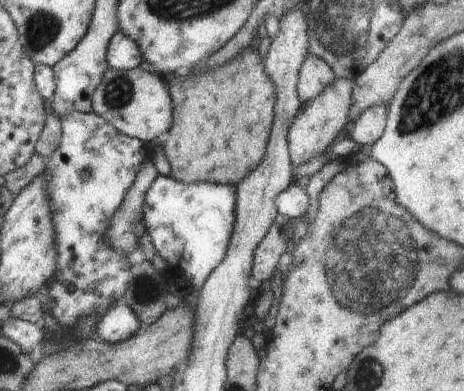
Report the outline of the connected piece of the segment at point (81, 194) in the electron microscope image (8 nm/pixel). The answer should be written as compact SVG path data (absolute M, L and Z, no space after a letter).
M94 112L68 113L60 122L60 146L47 164L52 176L50 194L58 268L41 299L46 304L44 309L58 324L72 328L88 314L95 311L104 314L128 288L129 253L112 251L106 234L149 154L148 146L142 140L122 134L113 123Z

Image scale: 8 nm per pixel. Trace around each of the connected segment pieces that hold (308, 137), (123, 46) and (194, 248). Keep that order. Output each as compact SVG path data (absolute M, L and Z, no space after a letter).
M335 78L334 82L320 96L316 96L308 106L303 106L298 110L287 136L294 173L298 167L313 157L320 156L320 154L324 155L325 151L334 145L336 137L350 121L350 106L352 106L354 86L356 84L353 80Z
M119 29L116 36L109 42L106 60L109 63L109 68L114 68L114 70L132 70L140 67L143 58L132 38L128 38Z
M159 174L146 191L142 222L154 250L166 262L179 266L192 290L198 289L224 260L236 222L236 185L186 184Z

